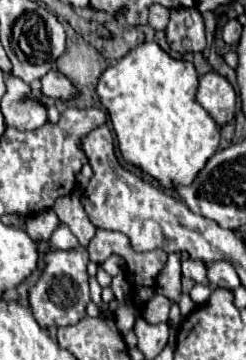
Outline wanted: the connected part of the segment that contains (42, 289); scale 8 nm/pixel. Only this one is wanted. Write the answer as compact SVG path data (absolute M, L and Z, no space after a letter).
M51 245L51 249L45 253L45 267L37 283L29 289L29 309L43 329L77 325L85 317L85 307L91 301L87 263L89 253L83 245L69 251L61 251Z

